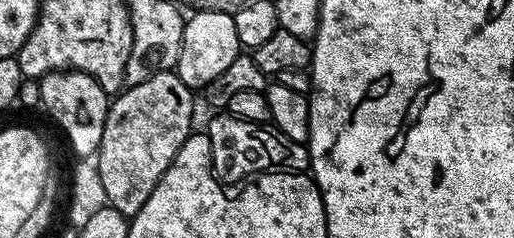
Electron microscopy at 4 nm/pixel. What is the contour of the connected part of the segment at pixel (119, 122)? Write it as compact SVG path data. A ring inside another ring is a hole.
M170 70L156 72L151 78L147 78L147 82L128 85L110 103L106 124L103 126L102 142L97 150L99 173L106 190L108 207L119 210L119 214L123 214L126 218L132 218L135 214L139 214L139 210L143 210L143 202L151 198L151 190L155 190L155 186L171 166L175 154L179 154L183 142L194 131L193 96L194 89L187 87L177 77L176 71Z

